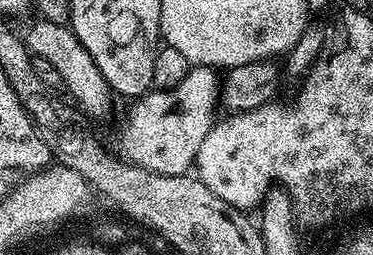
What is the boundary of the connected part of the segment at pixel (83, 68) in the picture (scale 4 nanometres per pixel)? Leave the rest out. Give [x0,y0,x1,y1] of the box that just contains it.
[20,17,114,115]

